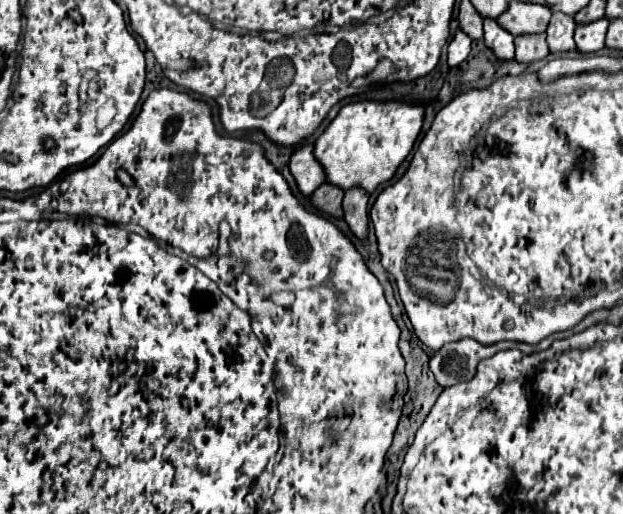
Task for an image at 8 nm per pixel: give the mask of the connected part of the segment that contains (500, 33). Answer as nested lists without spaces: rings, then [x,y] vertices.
[[[485,20],[485,46],[499,60],[513,60],[515,56],[513,36],[509,36],[509,32],[505,32],[495,20]]]

